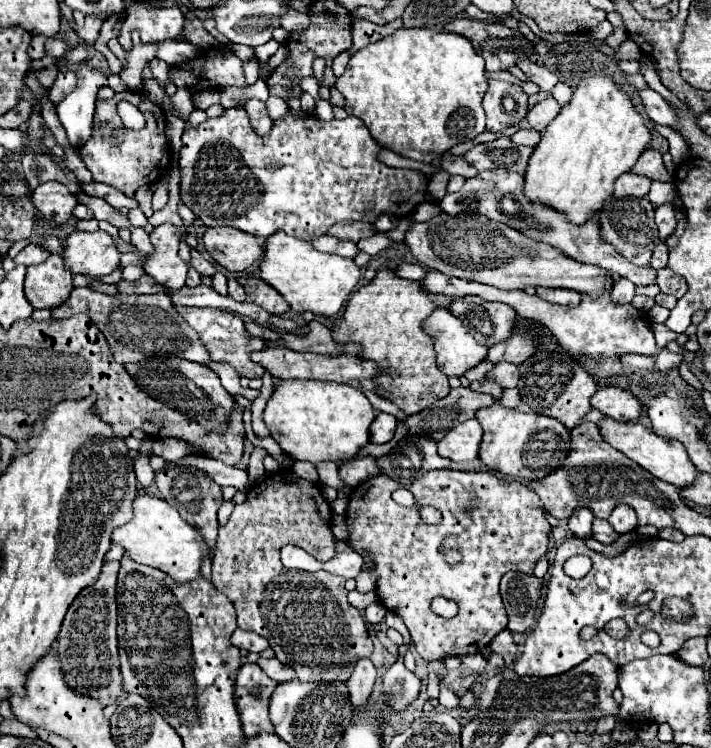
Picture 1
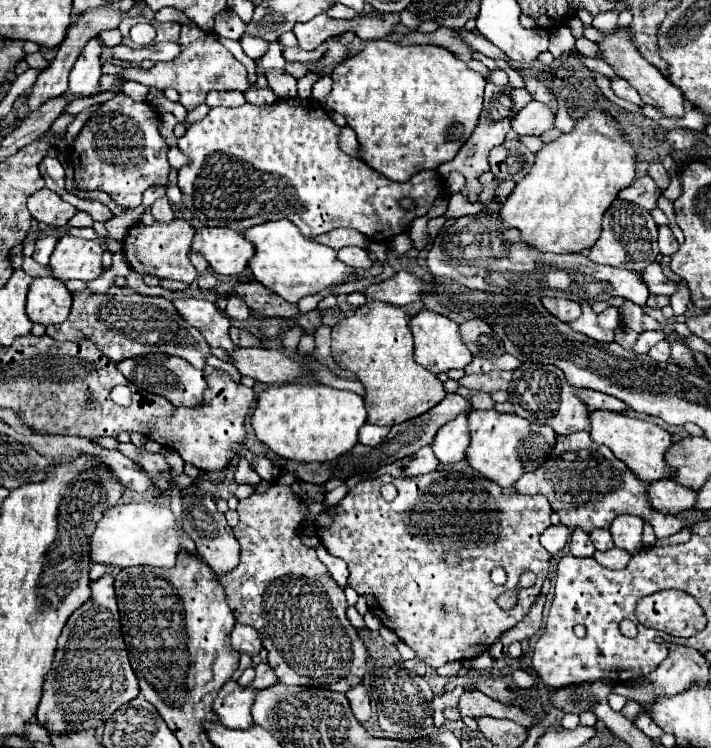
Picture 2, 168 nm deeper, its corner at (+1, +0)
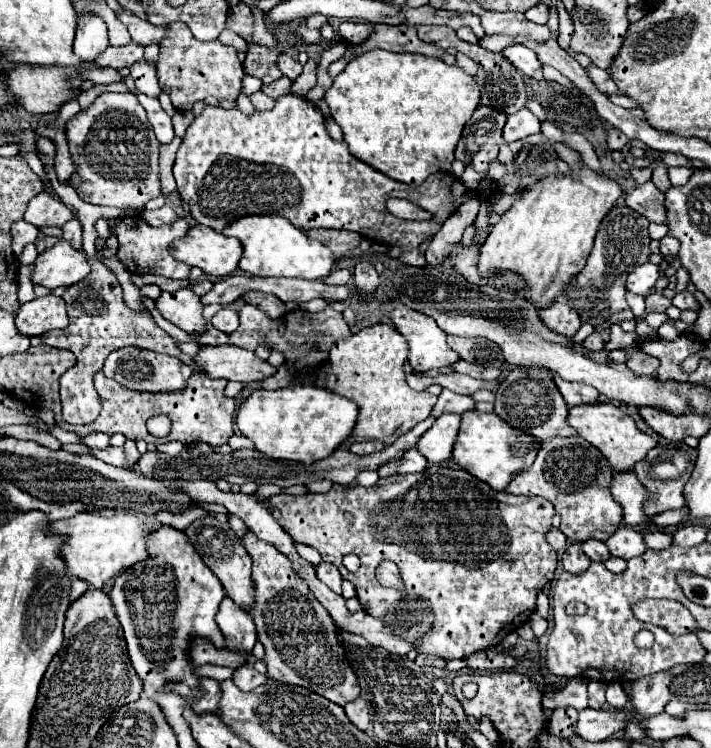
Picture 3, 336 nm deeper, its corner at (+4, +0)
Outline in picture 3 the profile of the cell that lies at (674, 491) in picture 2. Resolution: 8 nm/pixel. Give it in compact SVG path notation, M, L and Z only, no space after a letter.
M633 471L613 473L611 479L611 497L623 507L623 521L631 527L647 527L649 519L643 515L643 501L647 499L647 491L639 483Z

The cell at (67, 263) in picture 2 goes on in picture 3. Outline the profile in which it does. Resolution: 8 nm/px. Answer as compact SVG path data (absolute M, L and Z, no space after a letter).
M61 239L53 247L39 253L33 263L31 281L33 285L43 285L47 289L69 287L85 279L89 269L91 267L85 255Z

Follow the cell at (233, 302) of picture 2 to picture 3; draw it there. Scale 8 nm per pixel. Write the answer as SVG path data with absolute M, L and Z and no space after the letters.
M223 307L213 319L211 319L211 325L223 333L233 333L237 327L239 327L239 315L237 311L233 309L227 309Z

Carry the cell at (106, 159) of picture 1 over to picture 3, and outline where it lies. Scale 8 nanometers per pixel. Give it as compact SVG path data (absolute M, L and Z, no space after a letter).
M103 93L99 95L85 111L73 115L67 121L67 143L75 163L75 173L71 177L71 185L79 193L79 197L93 205L111 205L117 209L133 209L143 211L145 203L153 197L161 195L159 189L159 147L151 123L147 121L145 109L139 105L135 95L131 93Z

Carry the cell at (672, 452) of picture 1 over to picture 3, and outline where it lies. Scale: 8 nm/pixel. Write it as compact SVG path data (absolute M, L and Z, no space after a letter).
M599 401L599 403L587 403L587 405L577 405L569 409L567 415L567 423L577 429L577 433L591 443L593 447L597 447L601 451L601 455L609 461L609 465L613 467L613 471L631 471L633 463L645 459L647 451L653 449L657 445L657 441L651 435L641 433L635 427L635 421L625 415L619 407L611 405L609 401Z

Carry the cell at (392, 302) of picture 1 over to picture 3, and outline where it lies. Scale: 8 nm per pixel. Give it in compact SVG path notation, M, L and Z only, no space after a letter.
M383 323L367 327L359 333L355 333L351 339L339 341L331 347L329 361L325 363L325 389L355 401L359 407L359 417L357 417L357 423L355 423L347 443L377 439L377 441L385 443L385 447L387 447L387 445L395 443L395 439L399 439L403 433L411 431L417 423L421 423L423 419L427 419L431 415L431 409L433 409L437 397L427 391L417 393L407 385L405 371L403 371L405 361L407 361L407 341L391 325L383 325Z

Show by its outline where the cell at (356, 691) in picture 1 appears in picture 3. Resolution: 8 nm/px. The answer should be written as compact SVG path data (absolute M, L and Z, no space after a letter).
M355 699L355 701L347 703L343 709L355 727L359 727L361 731L369 729L369 707L365 705L363 699Z

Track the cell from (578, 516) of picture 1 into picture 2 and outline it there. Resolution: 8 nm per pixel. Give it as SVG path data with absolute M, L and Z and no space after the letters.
M572 529L572 537L570 537L570 553L578 555L578 557L588 557L592 555L596 549L590 541L590 535L584 529Z

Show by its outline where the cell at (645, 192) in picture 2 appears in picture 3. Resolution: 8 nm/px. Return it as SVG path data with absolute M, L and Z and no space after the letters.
M651 181L635 187L635 191L627 195L625 203L627 203L627 207L631 207L639 215L643 215L647 221L665 223L665 217L667 217L665 195Z

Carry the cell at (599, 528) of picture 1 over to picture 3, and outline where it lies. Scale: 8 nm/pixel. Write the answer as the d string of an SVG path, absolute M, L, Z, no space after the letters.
M595 539L585 541L585 543L581 545L581 549L583 549L583 553L585 553L591 561L597 561L597 563L605 563L605 561L611 557L611 553L607 551L607 545L605 545L603 541L595 541Z

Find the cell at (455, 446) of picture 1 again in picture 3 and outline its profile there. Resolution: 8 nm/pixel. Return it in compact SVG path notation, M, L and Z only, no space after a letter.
M443 413L417 441L417 451L423 453L423 457L431 463L441 463L451 459L459 423L461 423L461 415Z

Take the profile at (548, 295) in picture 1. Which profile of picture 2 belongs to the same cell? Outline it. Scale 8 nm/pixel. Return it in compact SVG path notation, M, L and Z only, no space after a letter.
M542 297L542 305L546 311L550 311L554 317L562 319L564 323L570 319L578 319L580 315L580 305L576 301L564 299L564 297Z

